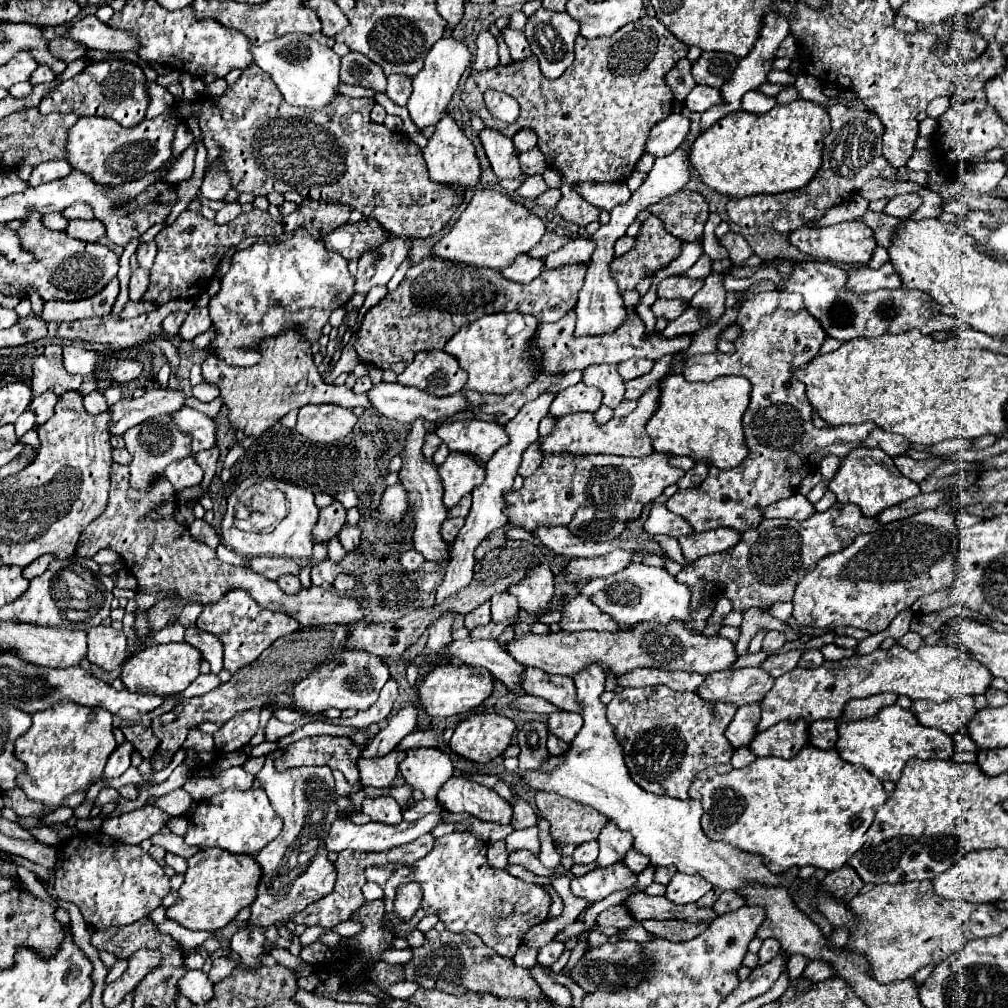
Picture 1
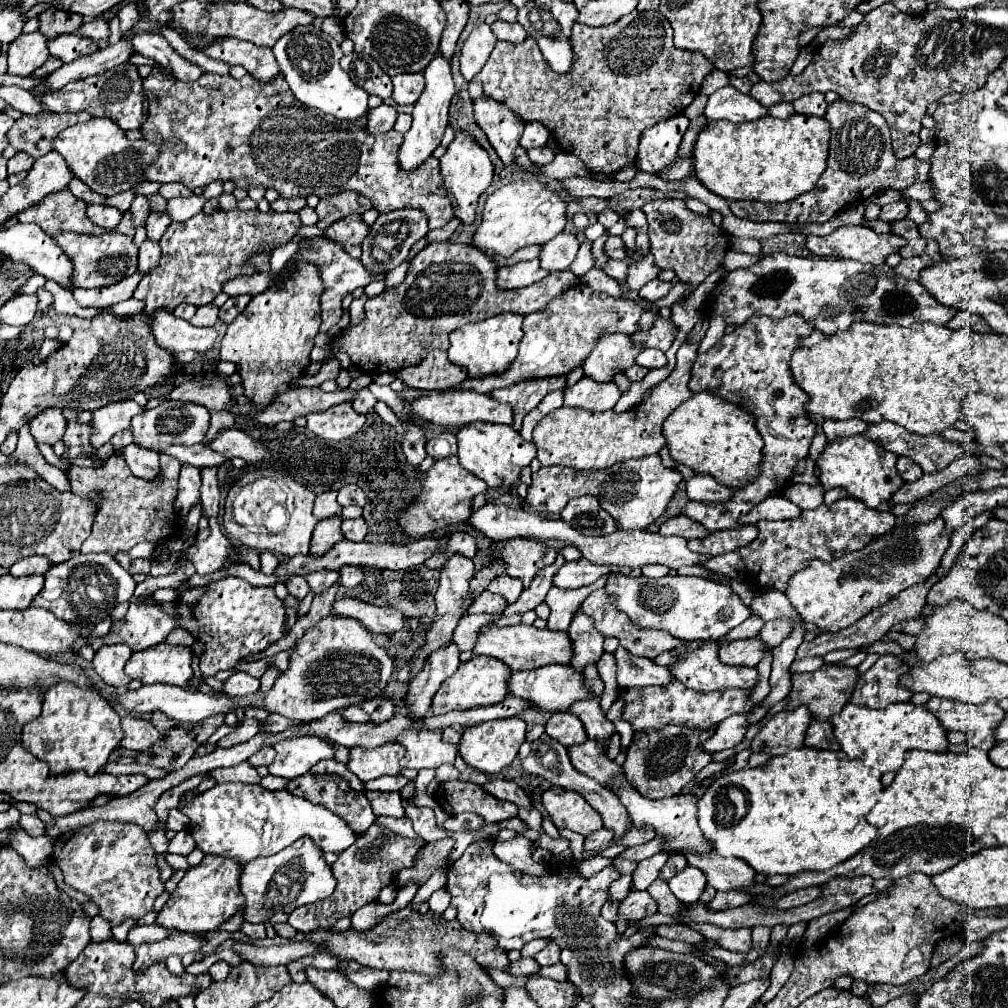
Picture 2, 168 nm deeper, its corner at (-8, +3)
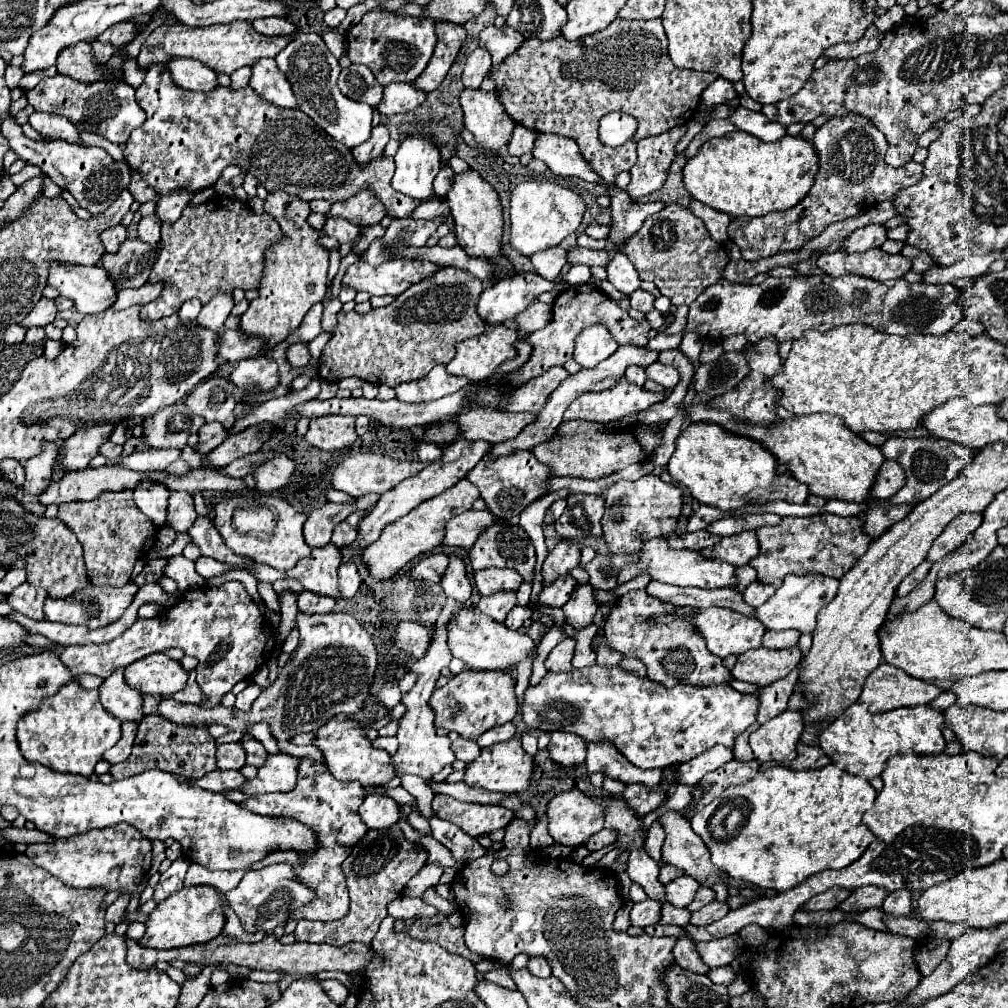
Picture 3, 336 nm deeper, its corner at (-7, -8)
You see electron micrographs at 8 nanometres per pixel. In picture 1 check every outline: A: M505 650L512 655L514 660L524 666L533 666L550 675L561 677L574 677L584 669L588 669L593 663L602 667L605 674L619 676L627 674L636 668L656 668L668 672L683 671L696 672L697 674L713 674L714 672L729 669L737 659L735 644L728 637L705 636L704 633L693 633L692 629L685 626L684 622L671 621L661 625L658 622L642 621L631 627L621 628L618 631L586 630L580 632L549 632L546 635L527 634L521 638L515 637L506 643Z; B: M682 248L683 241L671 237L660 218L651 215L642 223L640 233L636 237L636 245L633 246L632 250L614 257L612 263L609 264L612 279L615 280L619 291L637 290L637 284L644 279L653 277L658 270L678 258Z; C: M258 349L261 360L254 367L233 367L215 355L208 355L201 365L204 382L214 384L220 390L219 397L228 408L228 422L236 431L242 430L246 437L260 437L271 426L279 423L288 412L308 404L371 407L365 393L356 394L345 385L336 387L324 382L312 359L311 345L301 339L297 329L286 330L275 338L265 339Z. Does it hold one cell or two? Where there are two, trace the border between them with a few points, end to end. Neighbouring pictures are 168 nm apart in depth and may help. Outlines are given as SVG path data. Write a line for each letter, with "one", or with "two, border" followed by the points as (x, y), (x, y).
A: one
B: one
C: one

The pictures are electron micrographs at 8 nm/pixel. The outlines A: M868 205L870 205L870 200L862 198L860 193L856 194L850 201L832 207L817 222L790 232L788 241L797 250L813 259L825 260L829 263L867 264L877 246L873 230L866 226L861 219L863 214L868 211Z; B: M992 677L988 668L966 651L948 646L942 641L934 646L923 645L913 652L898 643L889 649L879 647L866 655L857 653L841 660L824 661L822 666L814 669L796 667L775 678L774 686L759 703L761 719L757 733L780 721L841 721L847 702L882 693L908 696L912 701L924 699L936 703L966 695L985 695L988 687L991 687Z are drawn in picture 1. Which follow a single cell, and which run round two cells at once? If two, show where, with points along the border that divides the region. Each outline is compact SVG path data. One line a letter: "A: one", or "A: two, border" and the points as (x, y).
A: two, border (860, 219), (856, 218), (833, 224), (809, 226)
B: one

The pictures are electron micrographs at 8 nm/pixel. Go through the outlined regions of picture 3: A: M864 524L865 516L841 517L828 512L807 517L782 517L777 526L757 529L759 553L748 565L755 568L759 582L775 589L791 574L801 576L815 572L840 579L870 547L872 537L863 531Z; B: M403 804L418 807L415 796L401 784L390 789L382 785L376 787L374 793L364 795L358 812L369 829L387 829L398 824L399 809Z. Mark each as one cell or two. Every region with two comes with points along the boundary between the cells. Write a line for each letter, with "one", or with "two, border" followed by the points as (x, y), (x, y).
A: one
B: two, border (374, 793), (389, 795), (400, 805)

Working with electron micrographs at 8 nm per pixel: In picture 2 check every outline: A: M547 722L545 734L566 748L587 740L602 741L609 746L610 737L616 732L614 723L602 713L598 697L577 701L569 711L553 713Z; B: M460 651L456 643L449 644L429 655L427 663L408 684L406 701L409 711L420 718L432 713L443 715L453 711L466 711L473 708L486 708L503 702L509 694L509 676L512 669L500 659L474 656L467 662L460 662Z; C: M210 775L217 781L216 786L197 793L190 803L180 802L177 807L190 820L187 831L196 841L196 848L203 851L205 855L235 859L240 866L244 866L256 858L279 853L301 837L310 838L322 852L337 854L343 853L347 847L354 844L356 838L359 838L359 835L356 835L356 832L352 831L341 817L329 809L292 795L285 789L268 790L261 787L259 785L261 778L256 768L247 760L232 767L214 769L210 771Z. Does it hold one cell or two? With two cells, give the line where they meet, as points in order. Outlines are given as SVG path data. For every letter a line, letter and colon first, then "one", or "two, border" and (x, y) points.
A: two, border (568, 711), (572, 712), (581, 721), (588, 739)
B: two, border (461, 663), (434, 692), (431, 698), (430, 712)
C: two, border (217, 783), (238, 781), (258, 784)

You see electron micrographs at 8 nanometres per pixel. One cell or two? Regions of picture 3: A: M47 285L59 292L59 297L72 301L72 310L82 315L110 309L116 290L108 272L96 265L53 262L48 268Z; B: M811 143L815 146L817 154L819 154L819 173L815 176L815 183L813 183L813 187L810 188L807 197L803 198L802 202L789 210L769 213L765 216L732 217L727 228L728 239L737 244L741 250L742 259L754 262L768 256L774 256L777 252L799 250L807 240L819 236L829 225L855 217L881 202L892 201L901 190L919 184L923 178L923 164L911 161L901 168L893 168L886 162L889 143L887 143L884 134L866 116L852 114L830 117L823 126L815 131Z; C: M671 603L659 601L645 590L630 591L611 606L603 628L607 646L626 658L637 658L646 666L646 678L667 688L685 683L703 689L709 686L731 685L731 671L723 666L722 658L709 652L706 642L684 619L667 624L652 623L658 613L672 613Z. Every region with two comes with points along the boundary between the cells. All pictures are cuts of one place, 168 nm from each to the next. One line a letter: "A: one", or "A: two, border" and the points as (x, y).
A: one
B: one
C: one

